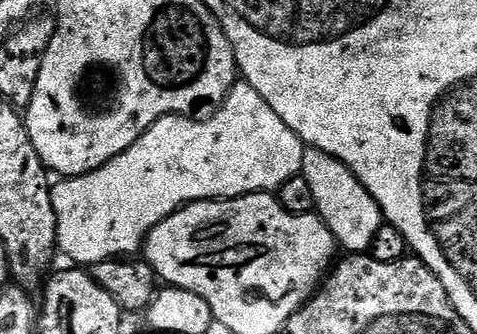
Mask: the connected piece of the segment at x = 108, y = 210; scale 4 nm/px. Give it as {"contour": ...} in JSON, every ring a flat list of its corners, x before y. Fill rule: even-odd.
{"contour":[[237,80,212,117,193,119,192,117,173,115,158,119,129,149,122,151,122,155,107,161,101,169,96,169,93,173,87,173,81,177,66,177,57,180,52,186,52,202,56,216,56,243,59,252,65,253,72,260,69,262,80,267,91,267,100,261,110,261,123,258,125,255,139,254,150,230,183,205,190,205,194,201,218,201,229,197,245,197,248,193,272,193,280,190,282,183,286,183,286,179,297,176,303,170,305,152,304,142,298,135,294,135,294,131,290,131,290,127,286,127,286,123,282,123,282,119,278,119,278,115,274,115,274,107,270,107,270,103,266,103,266,99,262,99,262,95,258,95,258,91,254,91,254,87,250,87,248,81]]}

